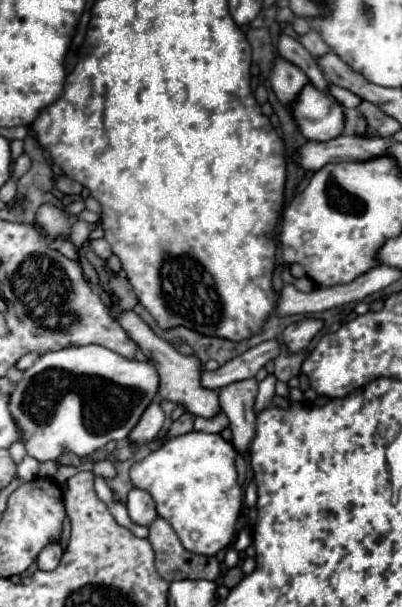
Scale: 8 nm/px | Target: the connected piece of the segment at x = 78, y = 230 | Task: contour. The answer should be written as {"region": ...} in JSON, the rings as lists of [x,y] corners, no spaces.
{"region":[[[77,220],[77,222],[71,226],[71,242],[73,242],[77,248],[81,248],[83,242],[89,238],[89,232],[91,232],[89,224],[87,224],[85,220]]]}

